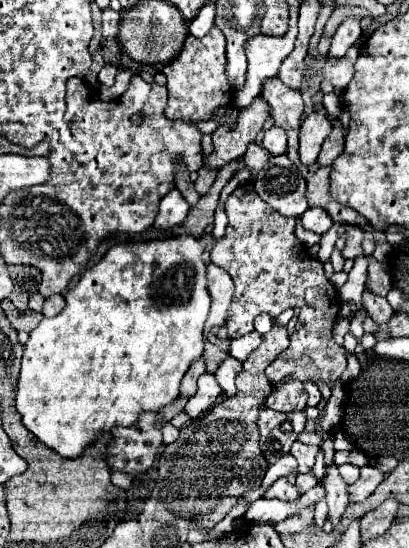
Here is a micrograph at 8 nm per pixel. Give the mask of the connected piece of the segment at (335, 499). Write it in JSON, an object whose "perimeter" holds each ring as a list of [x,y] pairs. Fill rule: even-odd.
{"perimeter":[[[332,464],[326,468],[326,478],[324,478],[324,488],[326,488],[326,502],[330,508],[330,516],[328,520],[332,522],[334,528],[338,528],[344,510],[348,506],[348,496],[346,496],[346,482],[342,480],[338,468]]]}

